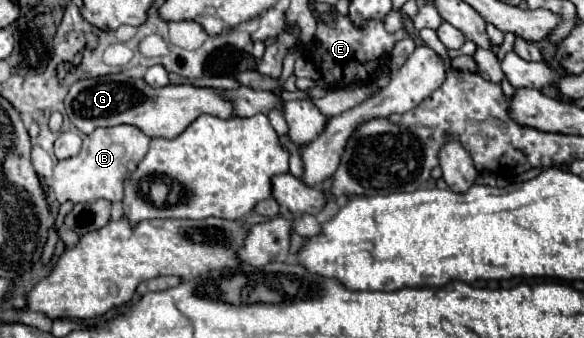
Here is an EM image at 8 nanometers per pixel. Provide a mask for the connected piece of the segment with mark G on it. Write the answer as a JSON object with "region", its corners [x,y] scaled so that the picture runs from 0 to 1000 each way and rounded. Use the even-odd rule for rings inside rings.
{"region":[[[192,216],[164,234],[140,234],[127,246],[110,293],[113,340],[120,364],[144,399],[168,376],[195,370],[229,370],[253,405],[305,405],[332,352],[342,340],[370,340],[380,352],[397,346],[397,305],[380,293],[377,269],[342,263],[332,251],[284,251],[277,263],[253,257],[243,234],[226,234],[216,216]]]}

